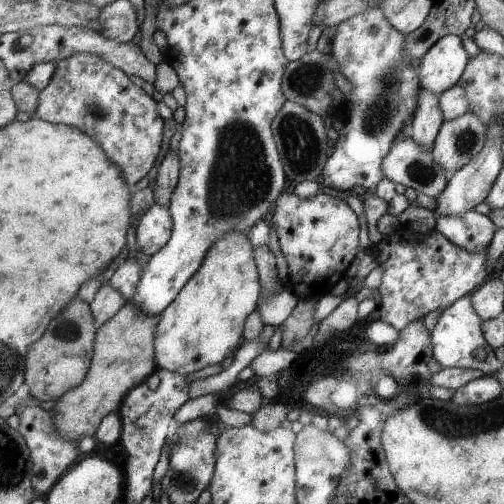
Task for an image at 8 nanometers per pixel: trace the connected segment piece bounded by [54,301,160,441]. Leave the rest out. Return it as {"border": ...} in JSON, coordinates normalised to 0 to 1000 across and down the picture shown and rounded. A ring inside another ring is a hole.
{"border":[[[250,597],[246,611],[208,643],[192,663],[188,708],[167,762],[139,774],[111,802],[111,845],[139,873],[163,873],[187,865],[206,833],[224,817],[240,813],[246,786],[258,770],[268,770],[306,738],[306,655],[317,639],[317,623],[282,627]]]}

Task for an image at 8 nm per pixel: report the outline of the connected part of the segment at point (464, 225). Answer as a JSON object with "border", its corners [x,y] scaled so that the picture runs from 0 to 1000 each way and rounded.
{"border":[[[929,417],[917,427],[909,425],[909,429],[867,433],[863,454],[933,504],[964,496],[988,456],[970,427],[937,417]]]}

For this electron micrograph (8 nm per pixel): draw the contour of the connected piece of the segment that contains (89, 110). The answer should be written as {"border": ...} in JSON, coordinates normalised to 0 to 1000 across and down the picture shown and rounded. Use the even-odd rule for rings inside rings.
{"border":[[[151,107],[143,115],[117,123],[111,151],[99,171],[81,179],[79,210],[71,218],[71,230],[101,244],[127,244],[139,250],[155,250],[171,266],[187,270],[190,282],[210,298],[214,313],[238,329],[244,359],[254,369],[274,365],[306,329],[310,310],[317,306],[317,278],[325,262],[321,230],[310,222],[310,202],[276,171],[258,163],[258,151],[218,119],[202,115],[198,107]]]}

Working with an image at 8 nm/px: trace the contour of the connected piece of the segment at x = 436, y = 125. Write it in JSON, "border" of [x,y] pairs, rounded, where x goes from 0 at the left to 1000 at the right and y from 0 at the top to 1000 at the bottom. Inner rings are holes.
{"border":[[[833,177],[833,194],[825,208],[817,278],[837,290],[841,298],[857,298],[865,268],[881,242],[877,218],[873,218],[871,187],[853,179]]]}

